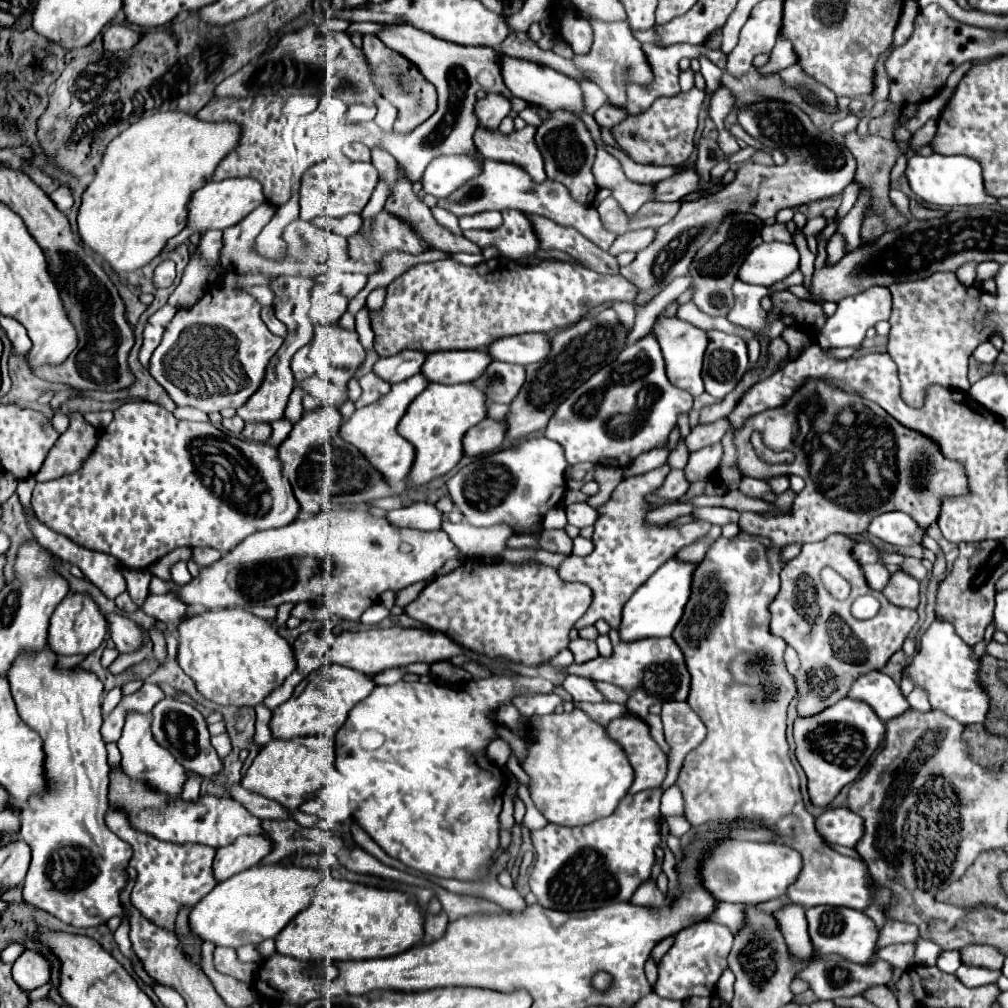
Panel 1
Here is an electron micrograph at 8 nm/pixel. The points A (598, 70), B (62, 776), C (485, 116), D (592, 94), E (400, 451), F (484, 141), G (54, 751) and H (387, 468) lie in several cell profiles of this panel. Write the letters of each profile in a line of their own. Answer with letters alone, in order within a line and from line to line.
A
B G
C
D
E H
F

